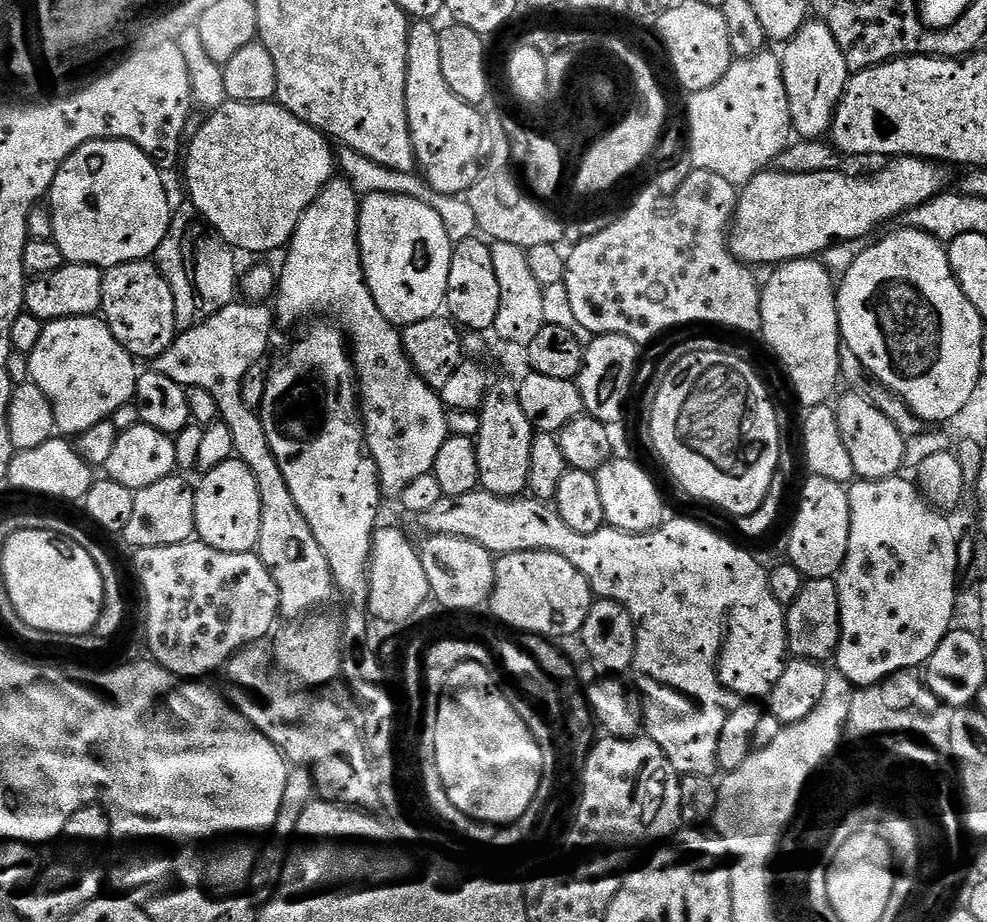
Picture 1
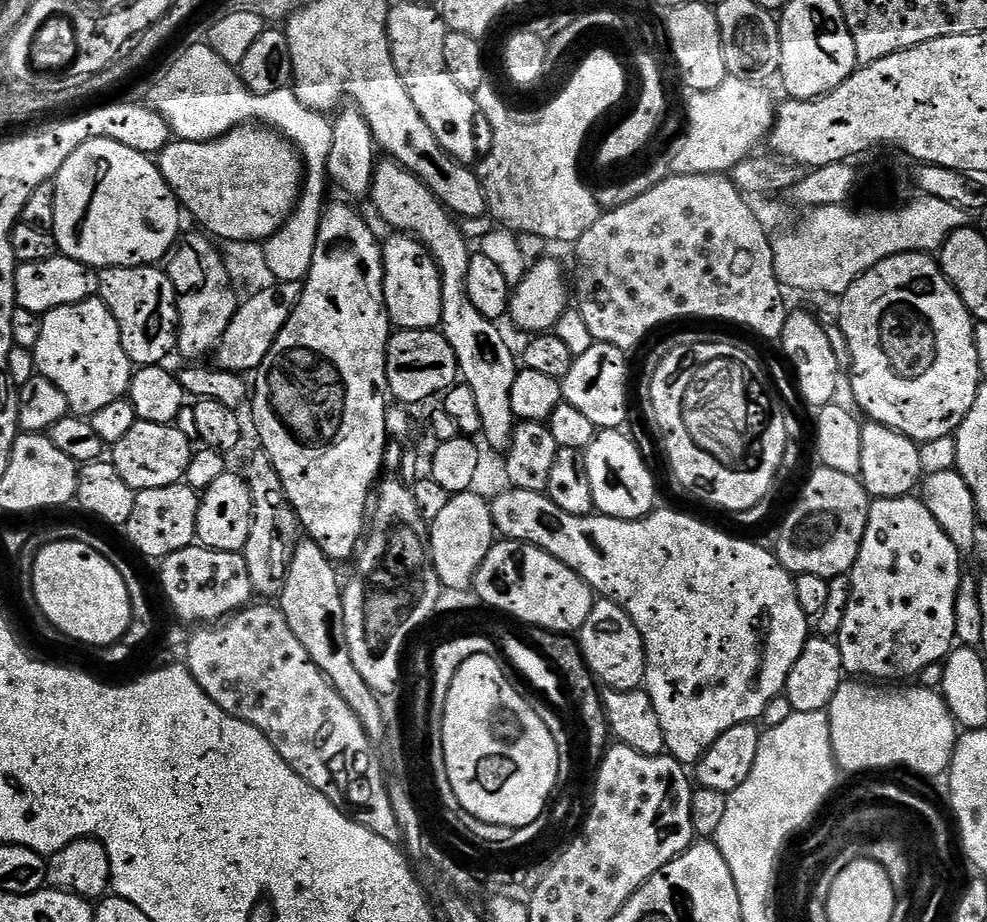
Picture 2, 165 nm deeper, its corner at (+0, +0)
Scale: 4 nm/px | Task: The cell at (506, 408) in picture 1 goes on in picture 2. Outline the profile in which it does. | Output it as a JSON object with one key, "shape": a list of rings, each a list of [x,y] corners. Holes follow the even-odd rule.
{"shape":[[[391,158],[381,159],[377,163],[376,173],[372,176],[371,200],[373,206],[376,207],[377,214],[392,227],[392,230],[419,240],[420,245],[434,258],[442,282],[440,328],[454,350],[463,383],[468,384],[470,390],[474,390],[474,399],[478,401],[478,415],[482,418],[480,431],[483,443],[485,445],[488,443],[494,451],[500,452],[499,454],[507,453],[512,441],[512,431],[516,429],[518,423],[514,410],[510,406],[510,390],[514,390],[518,358],[502,342],[495,323],[486,319],[482,314],[478,314],[478,310],[474,310],[474,302],[470,302],[470,294],[466,294],[466,273],[470,270],[470,258],[474,252],[473,249],[468,249],[468,240],[464,237],[463,230],[456,225],[457,217],[445,208],[444,203],[414,173],[407,172],[403,166]]]}

